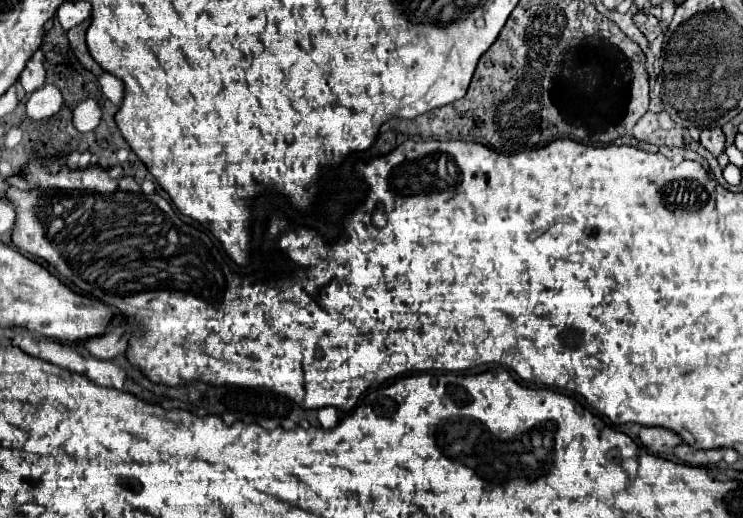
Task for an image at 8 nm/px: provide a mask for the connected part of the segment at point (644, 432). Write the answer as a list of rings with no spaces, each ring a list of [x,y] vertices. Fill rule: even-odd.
[[[641,427],[639,431],[639,441],[645,445],[647,451],[659,455],[665,451],[675,449],[683,439],[677,433],[671,433],[669,429],[659,429],[659,427]]]

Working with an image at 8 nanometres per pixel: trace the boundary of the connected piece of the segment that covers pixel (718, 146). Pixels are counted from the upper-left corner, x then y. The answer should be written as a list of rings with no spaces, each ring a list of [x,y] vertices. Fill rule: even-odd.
[[[719,127],[703,129],[701,131],[701,145],[717,157],[725,149],[725,135],[723,135],[723,131]]]

